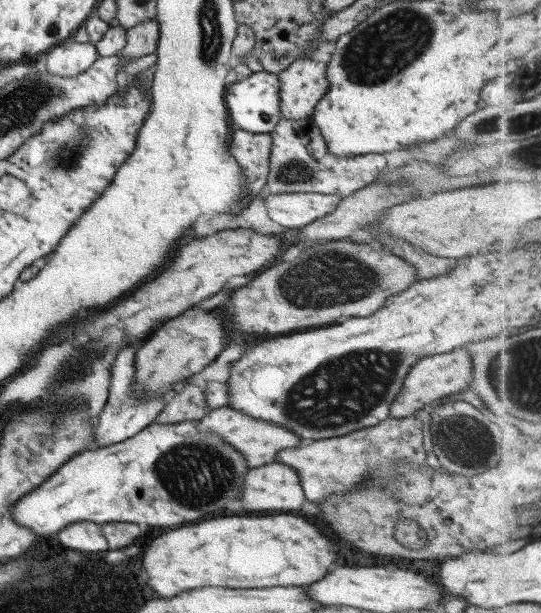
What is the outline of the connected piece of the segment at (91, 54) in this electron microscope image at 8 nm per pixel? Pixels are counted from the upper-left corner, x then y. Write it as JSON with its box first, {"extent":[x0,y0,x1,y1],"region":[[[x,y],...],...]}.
{"extent":[44,40,100,76],"region":[[[65,40],[47,54],[44,68],[56,76],[76,76],[88,70],[100,57],[92,42]]]}

